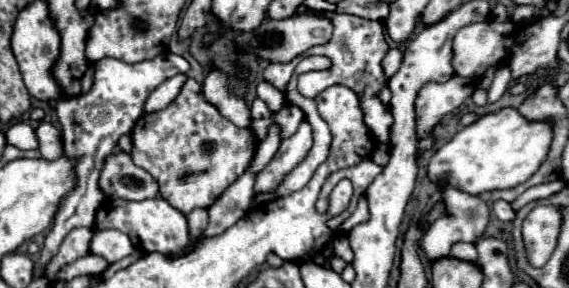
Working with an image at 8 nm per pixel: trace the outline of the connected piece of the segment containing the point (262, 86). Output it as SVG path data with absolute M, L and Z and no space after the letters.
M261 81L257 85L257 95L271 107L271 111L279 111L285 105L285 95L279 89L273 89L273 85L269 85L267 81Z

